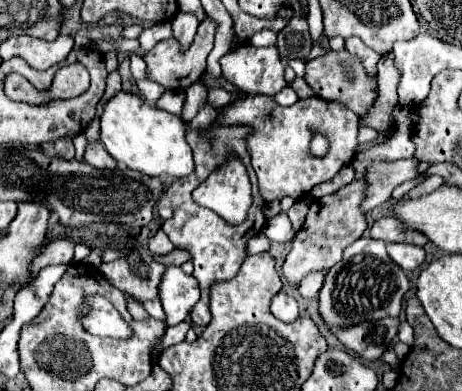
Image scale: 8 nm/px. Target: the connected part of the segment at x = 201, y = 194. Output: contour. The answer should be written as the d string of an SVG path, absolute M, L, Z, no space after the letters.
M231 155L217 173L211 173L203 185L193 191L193 199L201 207L217 213L229 225L241 225L253 201L244 164Z

